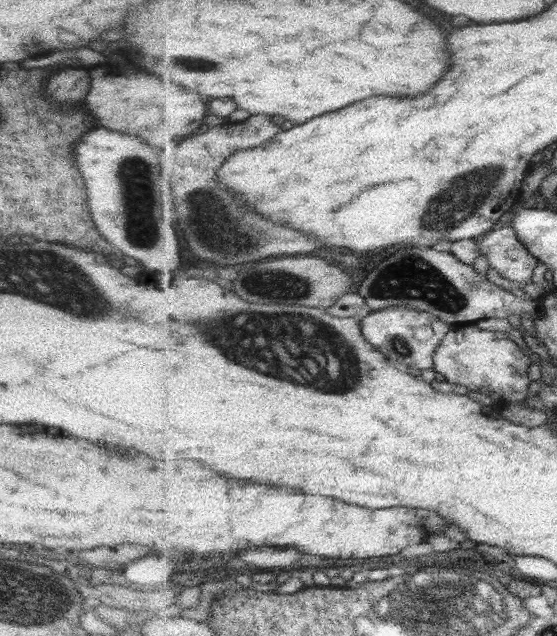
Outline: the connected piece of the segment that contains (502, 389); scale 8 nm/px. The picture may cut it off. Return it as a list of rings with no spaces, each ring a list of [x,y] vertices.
[[[475,324],[453,326],[437,349],[434,361],[434,369],[445,380],[488,395],[494,403],[502,400],[513,404],[526,400],[529,395],[531,359],[515,341],[509,339],[509,333],[505,331],[479,329]]]

